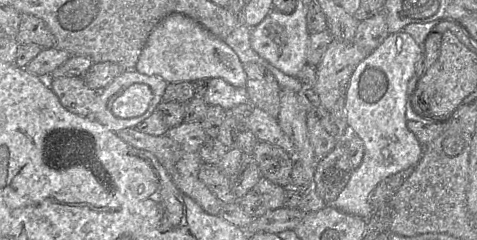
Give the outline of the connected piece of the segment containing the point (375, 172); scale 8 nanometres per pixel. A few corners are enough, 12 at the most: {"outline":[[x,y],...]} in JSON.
{"outline":[[403,31],[351,74],[345,94],[361,164],[334,201],[371,217],[368,196],[417,165],[406,126],[419,44]]}

